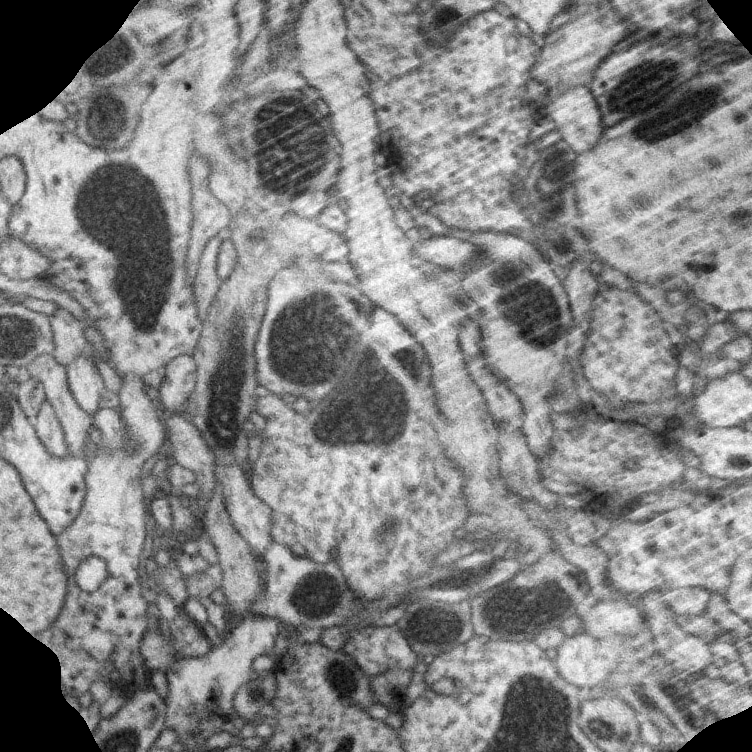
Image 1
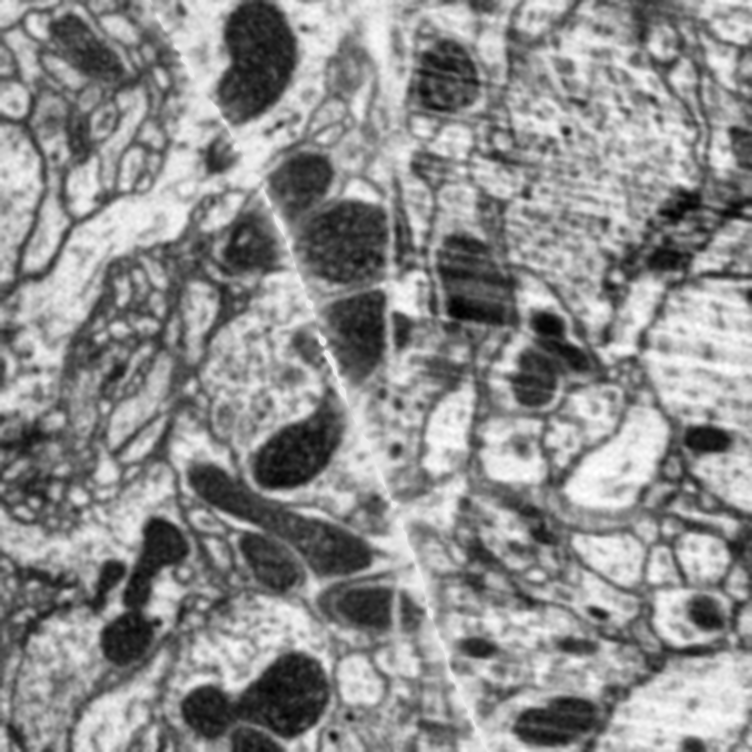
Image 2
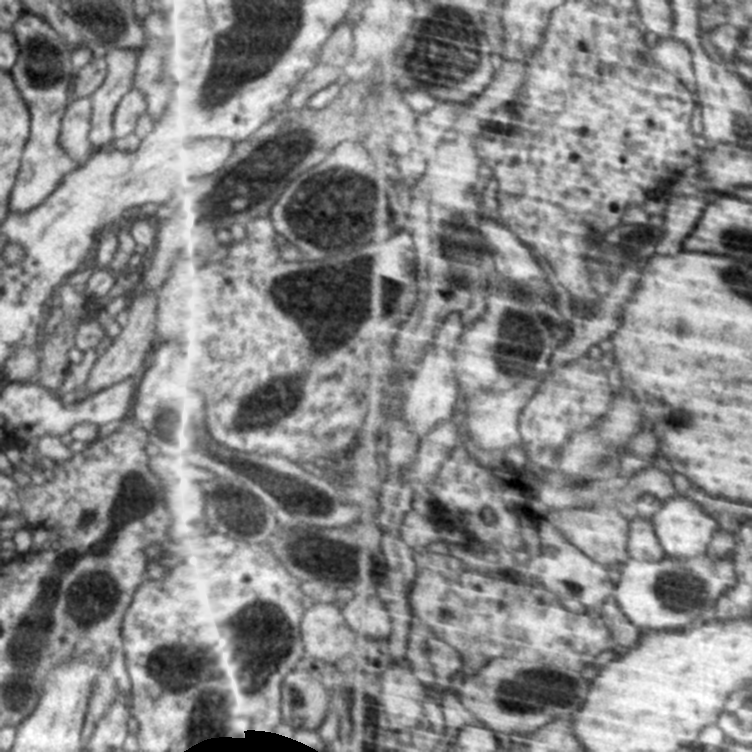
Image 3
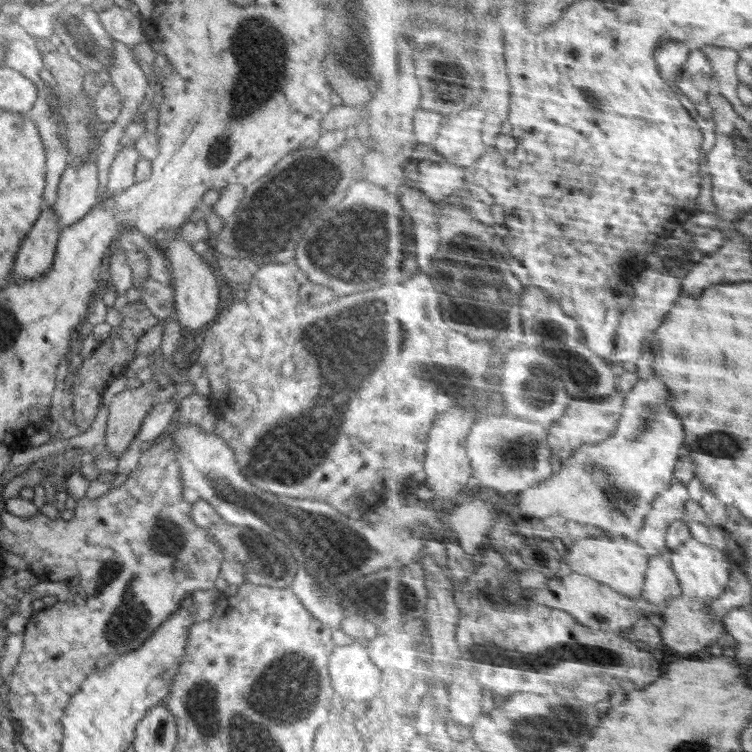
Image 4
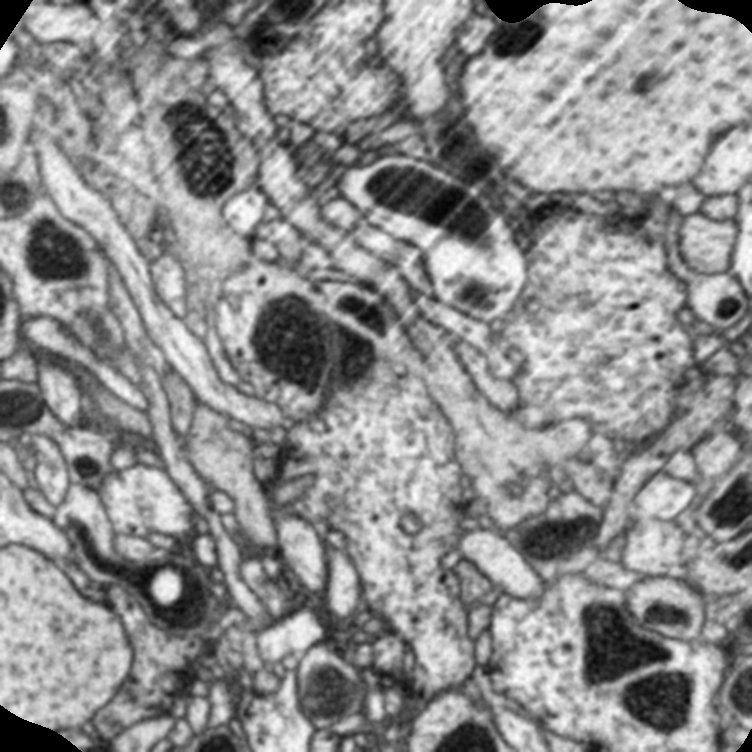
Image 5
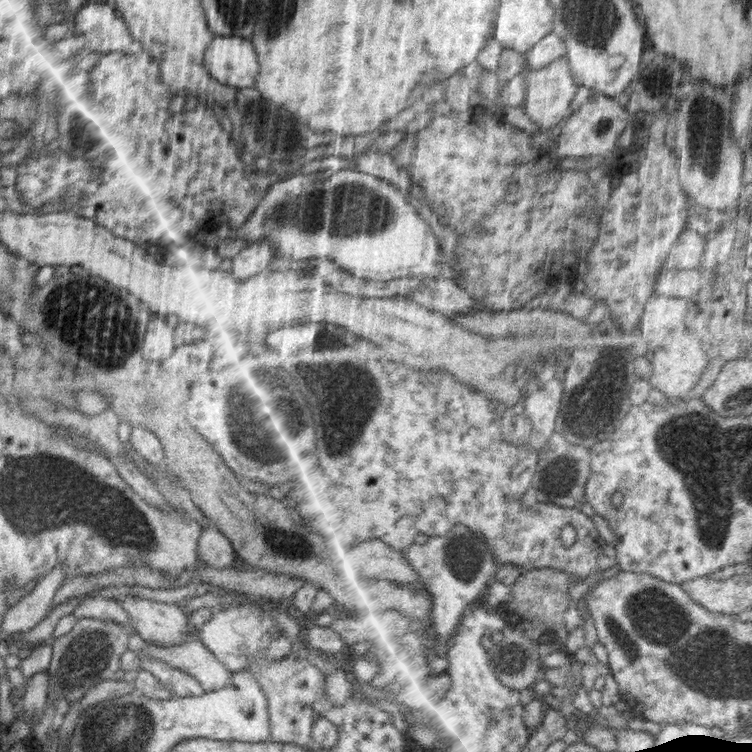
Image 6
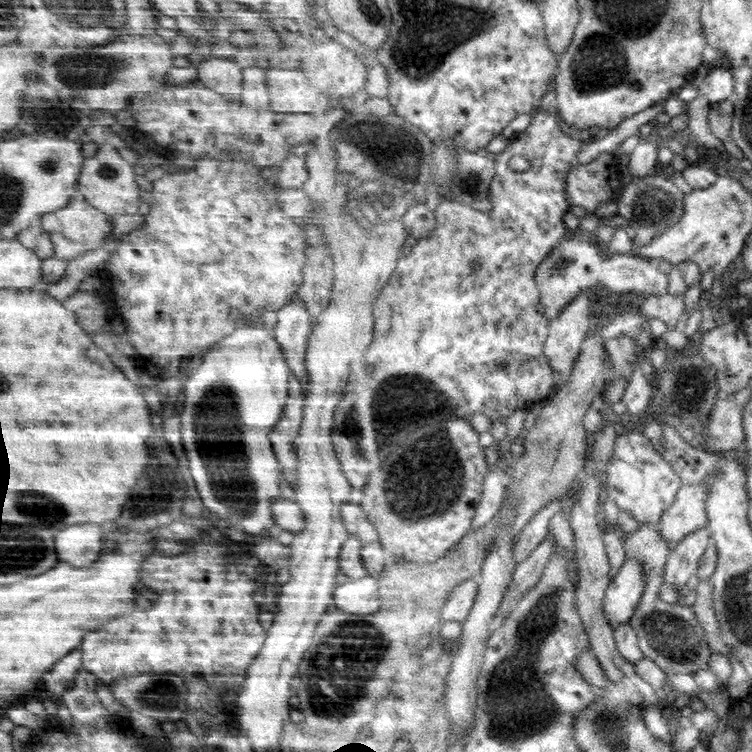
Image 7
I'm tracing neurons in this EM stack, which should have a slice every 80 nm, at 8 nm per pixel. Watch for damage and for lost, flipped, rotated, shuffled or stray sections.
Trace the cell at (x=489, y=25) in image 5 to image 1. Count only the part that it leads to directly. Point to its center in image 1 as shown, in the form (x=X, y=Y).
(x=577, y=113)

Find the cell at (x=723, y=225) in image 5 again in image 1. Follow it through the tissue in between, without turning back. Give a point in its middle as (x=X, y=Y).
(x=735, y=399)

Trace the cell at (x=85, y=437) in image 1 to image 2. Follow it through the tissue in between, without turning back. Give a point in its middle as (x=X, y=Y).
(x=133, y=101)

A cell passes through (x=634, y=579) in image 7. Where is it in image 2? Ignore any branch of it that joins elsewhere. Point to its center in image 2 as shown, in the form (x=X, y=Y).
(x=133, y=164)

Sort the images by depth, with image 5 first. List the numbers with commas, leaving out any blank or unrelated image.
5, 7, 6, 1, 3, 2, 4

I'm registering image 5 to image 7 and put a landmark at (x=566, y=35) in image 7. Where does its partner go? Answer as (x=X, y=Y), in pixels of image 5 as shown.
(x=515, y=741)

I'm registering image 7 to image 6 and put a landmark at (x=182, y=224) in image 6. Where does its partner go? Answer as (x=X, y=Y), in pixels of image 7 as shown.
(x=249, y=579)

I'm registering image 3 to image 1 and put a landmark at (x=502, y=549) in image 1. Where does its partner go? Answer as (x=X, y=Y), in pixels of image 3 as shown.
(x=338, y=496)

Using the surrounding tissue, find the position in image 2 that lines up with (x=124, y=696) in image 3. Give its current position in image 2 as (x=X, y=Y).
(x=160, y=743)

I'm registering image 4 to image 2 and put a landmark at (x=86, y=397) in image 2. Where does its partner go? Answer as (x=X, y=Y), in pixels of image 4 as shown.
(x=83, y=391)

